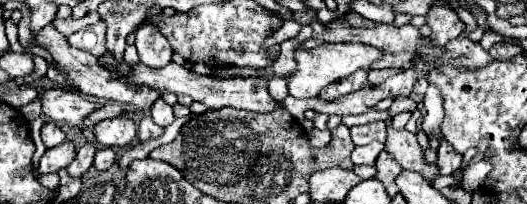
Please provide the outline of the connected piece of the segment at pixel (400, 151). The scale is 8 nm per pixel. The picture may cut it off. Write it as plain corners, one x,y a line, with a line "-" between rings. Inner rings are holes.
387,120
385,150
391,152
391,156
403,166
403,170
419,172
429,182
433,182
439,176
439,166
425,162
423,150
417,144
415,134
411,134
407,130
395,130
391,126
391,120

